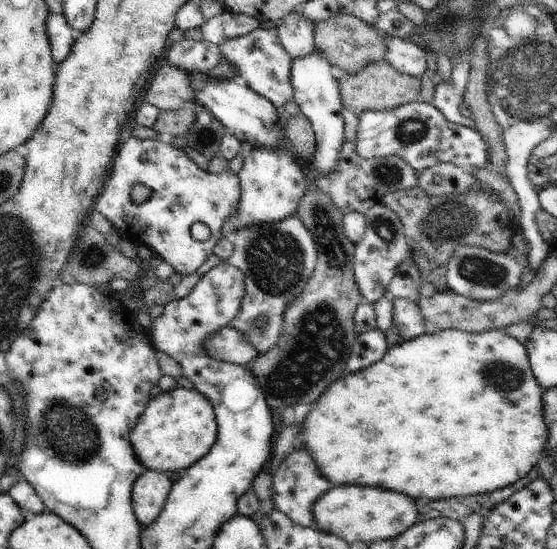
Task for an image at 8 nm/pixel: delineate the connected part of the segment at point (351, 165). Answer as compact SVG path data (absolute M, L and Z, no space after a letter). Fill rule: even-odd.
M344 109L342 116L344 117L344 144L340 156L340 171L323 180L329 181L325 188L334 206L339 208L341 213L345 216L351 212L365 215L375 204L382 203L383 197L388 193L408 190L418 185L422 171L413 169L402 157L362 158L356 152L358 115L354 111Z

